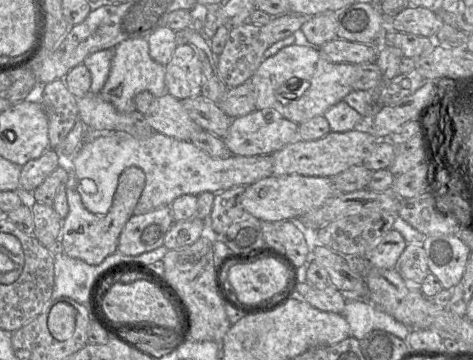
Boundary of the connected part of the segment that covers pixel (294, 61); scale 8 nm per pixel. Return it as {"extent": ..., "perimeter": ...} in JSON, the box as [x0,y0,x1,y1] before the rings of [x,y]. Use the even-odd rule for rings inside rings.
{"extent":[250,45,355,124],"perimeter":[[[289,45],[261,62],[250,81],[256,93],[256,109],[275,109],[282,117],[301,124],[324,113],[353,90],[355,66],[333,63],[322,56],[319,47]]]}

